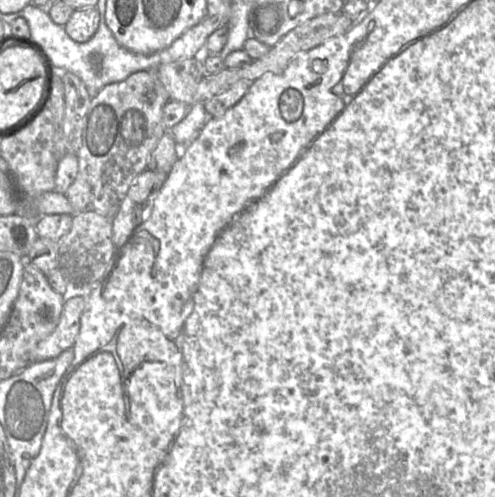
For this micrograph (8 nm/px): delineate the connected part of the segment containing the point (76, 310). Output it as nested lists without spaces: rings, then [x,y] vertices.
[[[80,295],[65,299],[56,328],[31,352],[31,363],[53,359],[73,347],[84,307],[85,300]]]

